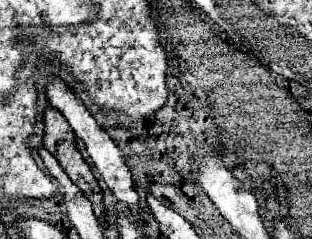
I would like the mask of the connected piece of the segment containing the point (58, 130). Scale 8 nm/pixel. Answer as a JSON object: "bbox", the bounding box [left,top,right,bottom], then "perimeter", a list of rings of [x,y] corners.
{"bbox":[44,106,104,222],"perimeter":[[[48,106],[44,110],[44,146],[50,154],[56,156],[56,160],[66,170],[66,174],[92,202],[94,214],[102,222],[102,216],[104,216],[102,190],[100,190],[90,166],[84,162],[82,154],[76,148],[76,136],[72,132],[72,128],[68,126],[66,118],[54,106]]]}

